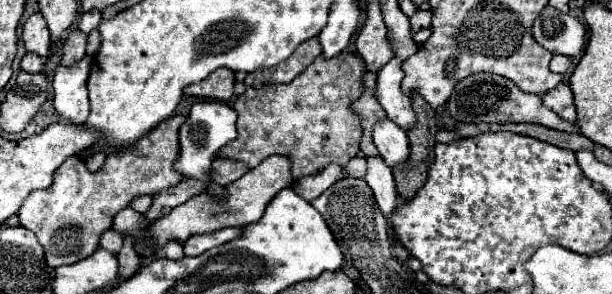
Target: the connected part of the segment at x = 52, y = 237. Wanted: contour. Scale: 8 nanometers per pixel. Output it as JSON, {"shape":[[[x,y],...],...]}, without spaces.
{"shape":[[[172,116],[160,122],[156,130],[134,142],[128,150],[112,152],[98,172],[88,172],[84,160],[72,156],[60,166],[50,188],[28,194],[18,210],[18,218],[26,230],[36,234],[50,268],[88,258],[98,248],[100,236],[112,228],[114,216],[134,198],[144,194],[156,196],[182,180],[182,174],[178,174],[174,162],[180,154],[178,130],[184,120],[184,116]]]}

